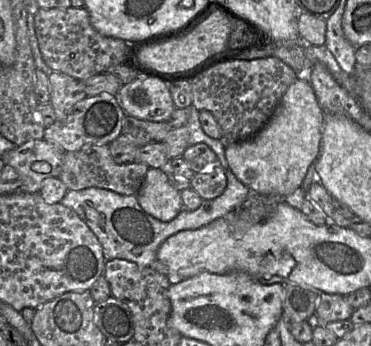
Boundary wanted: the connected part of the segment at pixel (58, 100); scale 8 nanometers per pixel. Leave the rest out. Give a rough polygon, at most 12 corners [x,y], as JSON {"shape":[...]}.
{"shape":[[52,71],[50,103],[57,121],[87,97],[83,81]]}

